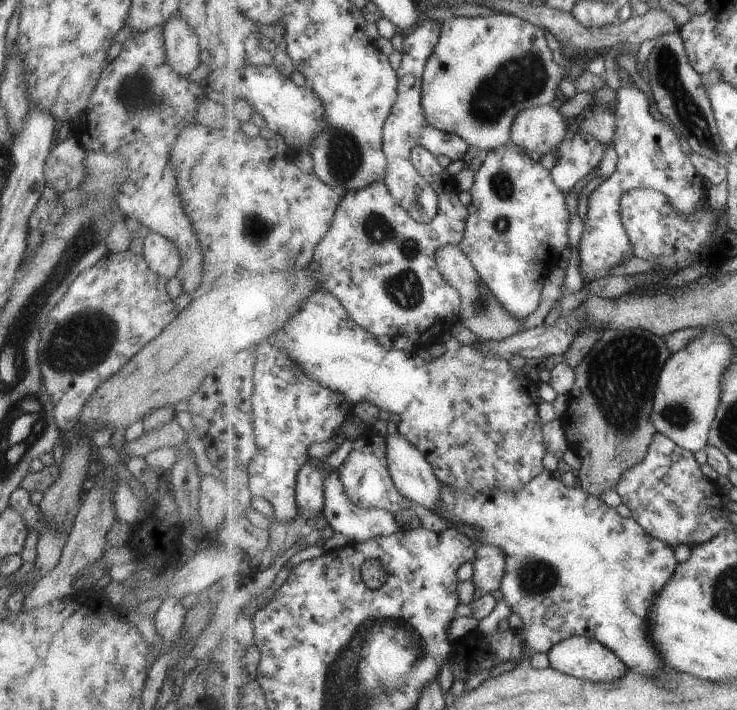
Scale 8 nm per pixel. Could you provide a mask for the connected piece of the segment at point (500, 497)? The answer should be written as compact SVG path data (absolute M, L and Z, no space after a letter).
M546 468L520 491L508 491L506 488L499 487L474 491L473 489L458 489L442 482L442 509L440 510L440 517L445 520L449 519L452 525L458 522L470 524L478 531L478 545L492 544L502 548L503 552L506 553L505 576L500 590L503 592L503 598L511 608L511 611L519 614L523 620L523 630L526 632L526 649L528 650L524 655L525 660L529 659L536 652L547 654L556 644L577 635L588 639L595 639L613 649L621 657L621 660L625 661L629 669L635 669L637 672L652 677L656 675L657 671L667 671L668 665L662 659L660 652L656 649L656 644L650 637L648 616L657 595L663 590L663 587L672 578L677 566L679 566L679 562L675 558L674 548L665 541L651 536L632 516L623 518L623 516L619 516L619 512L615 508L607 506L599 497L590 495L581 487L567 486L559 475L558 471L551 472Z

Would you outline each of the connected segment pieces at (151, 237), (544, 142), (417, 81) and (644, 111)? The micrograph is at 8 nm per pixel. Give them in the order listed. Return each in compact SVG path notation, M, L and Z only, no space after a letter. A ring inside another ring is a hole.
M149 232L142 240L141 254L147 266L166 282L175 276L180 267L176 244L162 234Z
M553 105L525 109L513 123L511 140L528 152L552 153L564 141L569 120Z
M423 18L420 25L410 33L404 35L403 55L400 68L397 70L397 102L392 106L389 118L383 126L383 152L387 156L387 174L383 181L387 184L393 198L398 200L418 221L428 223L437 216L440 198L433 186L417 172L411 162L411 148L421 145L428 149L435 157L447 156L451 160L463 160L469 152L469 143L459 135L448 133L434 127L425 116L422 107L421 90L423 88L424 72L427 63L438 45L442 28L433 19Z
M623 75L621 82L615 111L617 128L611 141L619 155L617 170L589 195L587 222L581 236L579 273L585 284L607 276L613 266L633 256L632 243L622 221L621 201L625 192L638 188L655 189L666 194L674 207L685 215L699 210L699 205L707 196L707 189L699 183L699 172L691 162L686 145L675 127L651 116L649 108L652 102L647 94L635 88L628 76Z

